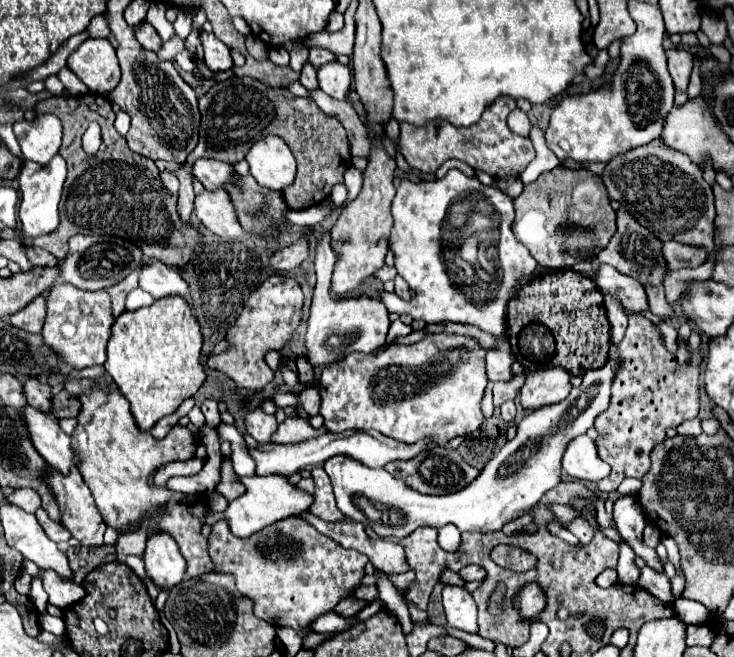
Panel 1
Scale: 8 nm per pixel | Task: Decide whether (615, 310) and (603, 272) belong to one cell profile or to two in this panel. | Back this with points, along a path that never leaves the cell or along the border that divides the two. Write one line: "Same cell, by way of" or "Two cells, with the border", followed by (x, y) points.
Two cells, with the border (603, 295), (606, 295), (608, 293), (612, 296), (615, 296), (624, 305), (625, 311), (628, 312)

